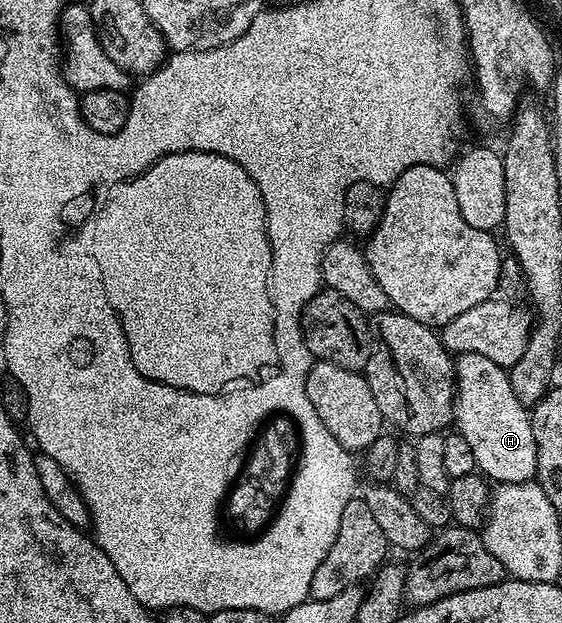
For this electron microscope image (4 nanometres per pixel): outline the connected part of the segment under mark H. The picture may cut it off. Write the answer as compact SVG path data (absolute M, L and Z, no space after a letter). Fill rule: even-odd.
M472 352L458 353L453 363L453 424L473 449L476 469L496 485L534 481L537 470L537 442L533 438L531 413L528 405L522 404L517 394L513 394L513 386L507 377L508 369Z

